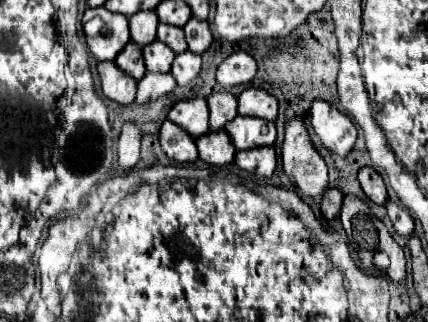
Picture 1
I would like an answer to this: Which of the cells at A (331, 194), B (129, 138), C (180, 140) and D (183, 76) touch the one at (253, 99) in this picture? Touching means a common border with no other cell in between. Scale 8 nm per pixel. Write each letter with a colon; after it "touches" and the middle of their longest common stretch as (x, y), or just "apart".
A: apart
B: apart
C: apart
D: apart

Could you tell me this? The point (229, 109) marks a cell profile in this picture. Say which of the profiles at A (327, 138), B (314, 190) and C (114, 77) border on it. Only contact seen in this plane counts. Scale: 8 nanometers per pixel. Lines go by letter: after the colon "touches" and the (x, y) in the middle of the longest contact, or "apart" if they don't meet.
A: apart
B: apart
C: apart

